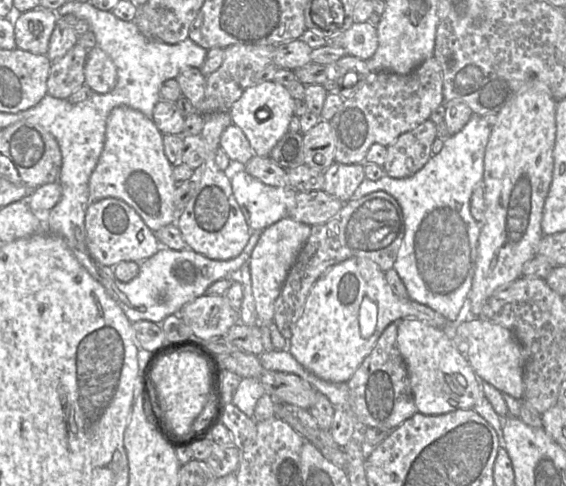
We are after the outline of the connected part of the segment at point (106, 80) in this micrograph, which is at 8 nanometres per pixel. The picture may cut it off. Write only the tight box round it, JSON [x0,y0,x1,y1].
[84,46,117,94]

